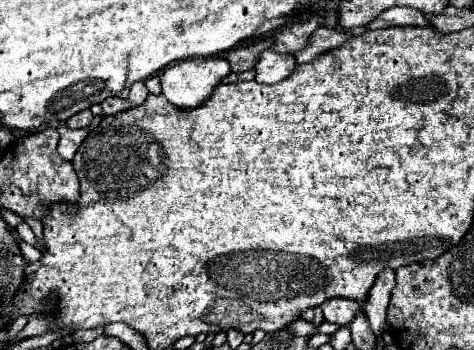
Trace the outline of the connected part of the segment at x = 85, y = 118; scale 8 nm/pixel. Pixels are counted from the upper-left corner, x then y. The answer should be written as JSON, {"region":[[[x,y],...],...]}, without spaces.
{"region":[[[83,110],[83,112],[75,114],[73,118],[69,118],[65,124],[67,124],[69,128],[87,128],[87,126],[91,124],[91,120],[93,120],[91,110]]]}

